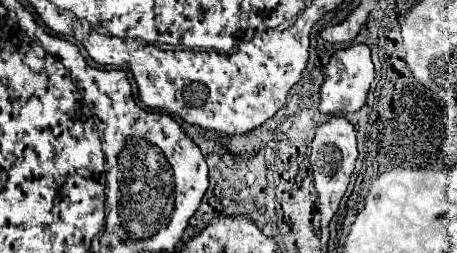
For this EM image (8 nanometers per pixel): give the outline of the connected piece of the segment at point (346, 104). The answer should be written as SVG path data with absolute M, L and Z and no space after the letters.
M349 45L343 51L337 51L329 65L325 67L325 83L321 87L321 105L319 111L323 115L347 115L359 111L369 93L369 85L375 79L375 67L371 61L371 53L367 45Z

